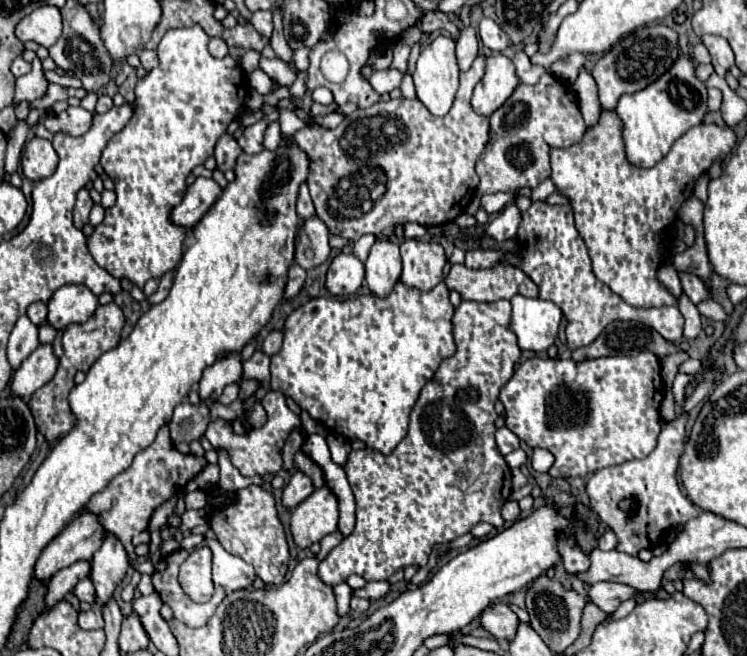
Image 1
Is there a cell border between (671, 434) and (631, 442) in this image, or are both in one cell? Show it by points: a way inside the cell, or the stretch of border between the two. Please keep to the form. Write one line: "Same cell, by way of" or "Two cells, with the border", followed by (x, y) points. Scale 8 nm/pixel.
Two cells, with the border (593, 474), (597, 472), (597, 470), (618, 466), (619, 464), (623, 464), (623, 462), (628, 462), (629, 460), (646, 458), (655, 449), (664, 422)

